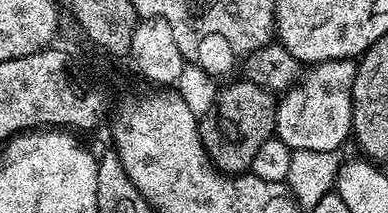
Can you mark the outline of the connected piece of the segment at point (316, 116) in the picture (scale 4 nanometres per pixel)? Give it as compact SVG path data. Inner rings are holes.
M350 58L317 62L305 77L278 99L274 137L280 138L292 152L335 152L346 138L352 137L353 80L356 63Z

